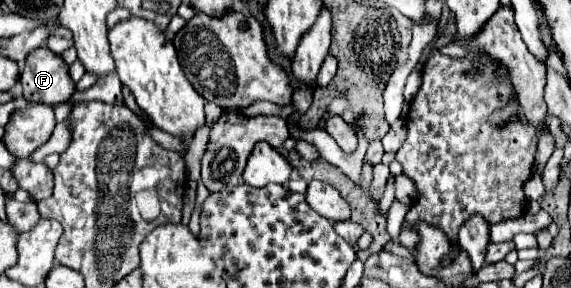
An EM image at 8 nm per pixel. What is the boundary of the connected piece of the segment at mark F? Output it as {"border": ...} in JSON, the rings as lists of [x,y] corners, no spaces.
{"border":[[[37,47],[27,55],[19,81],[29,103],[59,105],[75,91],[67,63],[49,47]]]}

